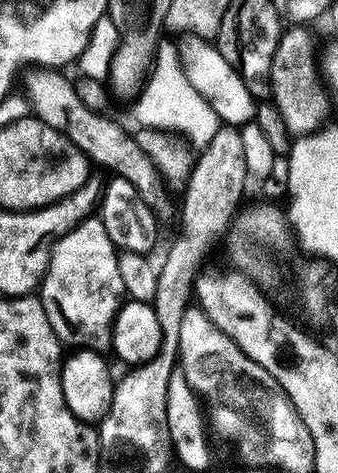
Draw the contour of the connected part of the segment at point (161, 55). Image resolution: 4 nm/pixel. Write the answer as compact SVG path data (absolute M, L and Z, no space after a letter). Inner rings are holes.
M161 39L157 44L153 63L144 85L139 89L139 96L134 104L134 118L143 128L171 131L182 135L187 143L196 150L203 150L220 127L216 112L207 101L189 84L180 66L178 51L173 41Z

